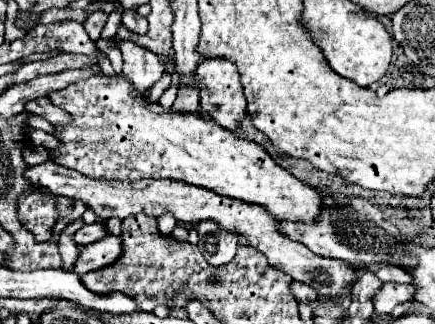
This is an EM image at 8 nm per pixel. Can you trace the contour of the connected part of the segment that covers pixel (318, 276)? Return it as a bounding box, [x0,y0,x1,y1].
[27,161,355,297]

